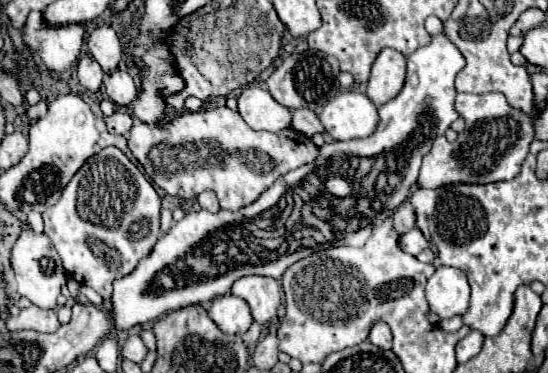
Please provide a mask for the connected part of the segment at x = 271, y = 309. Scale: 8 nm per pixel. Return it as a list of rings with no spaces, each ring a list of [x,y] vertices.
[[[245,276],[233,284],[231,292],[249,304],[253,320],[261,326],[275,318],[281,304],[281,282],[275,278]]]

